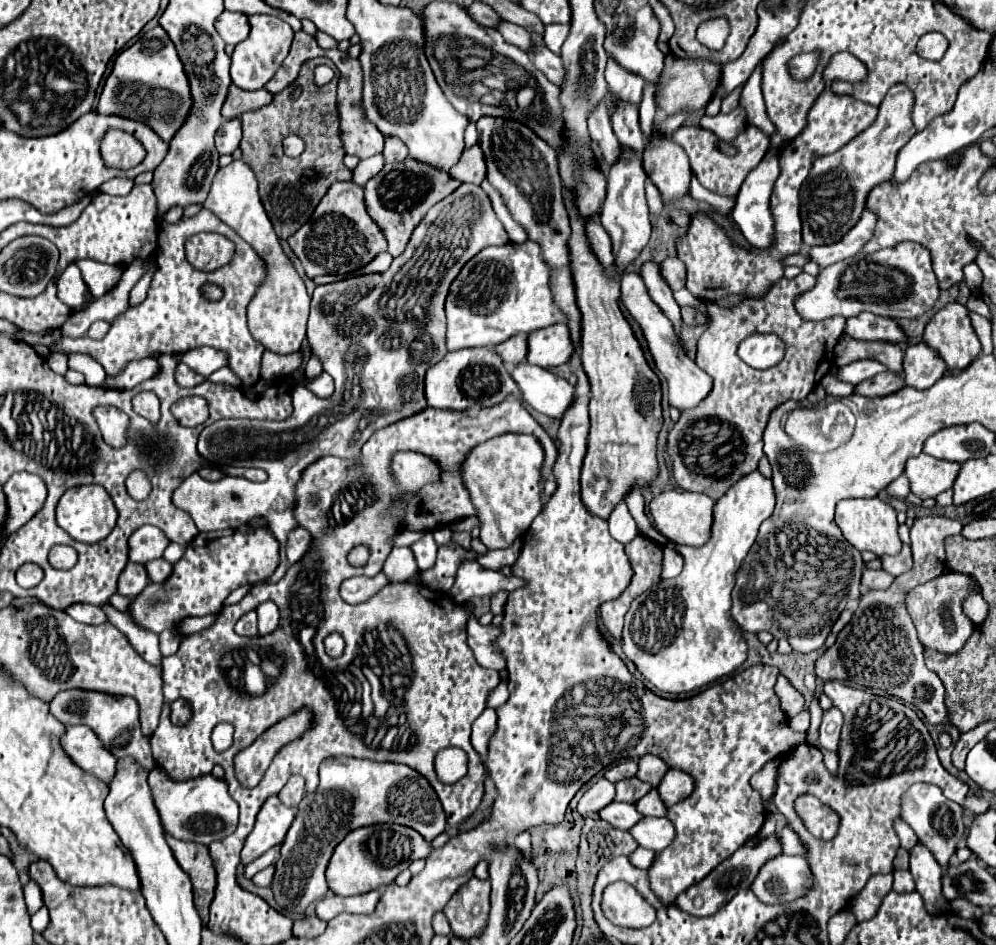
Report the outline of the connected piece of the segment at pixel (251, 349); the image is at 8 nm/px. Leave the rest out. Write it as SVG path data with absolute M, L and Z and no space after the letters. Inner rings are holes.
M201 209L197 215L181 219L175 225L163 221L157 241L157 271L153 275L147 299L139 307L129 307L127 313L121 315L121 319L115 319L109 333L101 341L93 341L89 337L79 339L63 337L57 349L63 353L69 351L89 353L105 367L109 375L115 375L123 369L125 363L133 359L143 359L153 351L177 355L197 347L213 347L227 353L227 367L241 379L243 389L253 387L257 379L269 381L270 387L279 376L292 374L301 369L303 353L297 351L293 354L280 355L265 350L264 355L261 351L262 360L259 359L259 343L253 343L253 337L247 329L247 305L253 299L253 291L257 291L257 287L261 285L261 279L265 279L265 265L261 263L261 257L253 251L249 243L245 243L231 227L221 223L209 209ZM203 231L227 235L227 239L235 243L233 259L213 273L197 271L185 259L185 239L189 239L189 235ZM207 281L217 283L225 289L221 301L205 303L205 299L199 293L199 287Z

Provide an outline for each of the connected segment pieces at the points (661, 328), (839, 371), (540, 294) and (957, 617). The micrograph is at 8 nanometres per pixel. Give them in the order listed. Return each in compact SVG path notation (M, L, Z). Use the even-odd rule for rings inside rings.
M623 273L623 277L621 277L621 303L643 329L643 335L647 339L647 347L653 355L653 363L659 369L659 373L667 379L669 403L673 407L677 407L679 411L695 407L711 391L711 377L705 371L701 371L695 365L695 361L691 361L685 355L685 351L681 351L681 343L679 343L677 333L673 331L673 323L669 323L669 317L653 303L653 299L649 299L647 287L645 287L639 273Z
M861 359L861 361L853 361L849 363L847 367L837 367L835 369L835 377L839 381L845 381L845 383L851 383L851 385L857 385L877 373L883 373L885 371L885 365L873 361L873 359Z
M525 241L521 245L499 245L485 247L479 251L469 263L465 263L463 271L449 287L449 295L445 299L445 315L447 315L447 347L449 351L463 347L495 347L509 339L515 333L531 333L555 323L565 323L565 315L553 303L549 291L549 269L541 259L539 245L533 241Z
M949 571L949 573L943 573L937 579L931 579L929 583L923 583L907 593L905 607L915 623L915 629L919 633L919 641L925 647L937 649L943 653L955 653L965 645L965 641L969 639L975 625L971 623L971 619L967 615L963 615L961 603L973 589L979 589L977 579L973 579L971 575ZM941 603L949 603L949 611L953 611L953 631L945 631L945 627L941 627Z

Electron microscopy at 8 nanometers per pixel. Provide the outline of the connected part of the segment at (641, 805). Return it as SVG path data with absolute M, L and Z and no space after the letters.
M653 789L653 791L649 791L649 795L641 797L641 799L635 803L635 807L637 807L637 811L655 811L655 813L643 813L643 815L665 817L665 813L667 813L665 805L663 805L663 803L661 803L661 799L659 799L657 789Z

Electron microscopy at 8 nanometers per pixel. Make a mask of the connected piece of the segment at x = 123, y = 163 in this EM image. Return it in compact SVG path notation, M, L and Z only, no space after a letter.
M109 129L101 141L101 155L108 167L125 170L140 164L146 151L133 135L121 129Z

